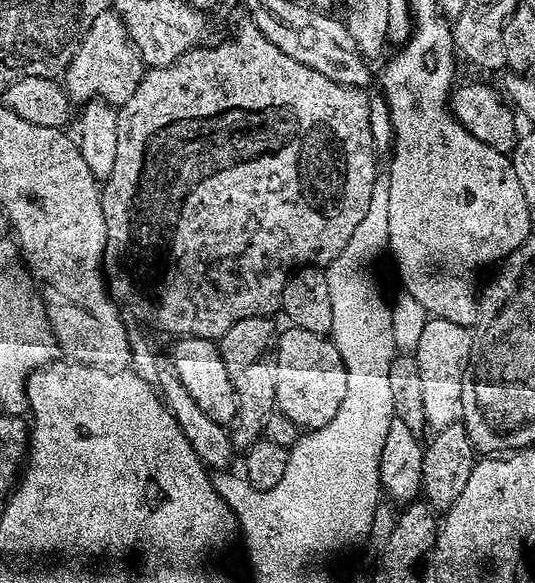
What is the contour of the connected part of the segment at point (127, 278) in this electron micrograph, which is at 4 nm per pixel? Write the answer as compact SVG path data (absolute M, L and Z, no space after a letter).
M242 18L234 25L230 39L225 39L214 47L192 47L171 65L146 70L139 89L135 89L127 102L120 104L117 113L119 153L115 155L115 169L104 182L101 193L103 217L107 221L104 257L107 275L110 280L118 279L125 283L128 310L146 328L166 331L172 337L219 341L223 333L227 333L227 329L235 325L235 321L276 316L281 311L283 289L294 271L307 266L324 268L334 263L343 253L347 241L351 241L351 233L355 233L359 221L363 221L363 216L367 214L367 205L371 205L379 174L379 151L373 143L369 116L370 92L359 87L337 84L315 69L287 57L286 53L277 49L260 32L251 18Z

